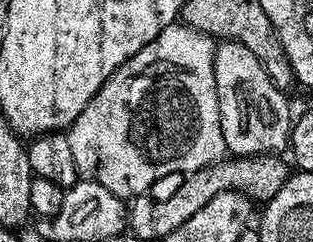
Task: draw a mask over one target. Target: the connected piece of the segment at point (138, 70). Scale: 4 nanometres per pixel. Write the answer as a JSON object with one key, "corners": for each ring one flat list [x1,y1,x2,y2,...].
{"corners":[[167,28,147,47,143,47,127,63,123,63,91,103,68,126,71,155,82,174,91,175,107,191,128,198,128,193,145,195,160,177,168,173,192,175,227,153,225,133,221,129,221,101,217,97,217,80,213,74,214,38,205,35,196,45,193,41,177,41,173,45,172,28]]}

